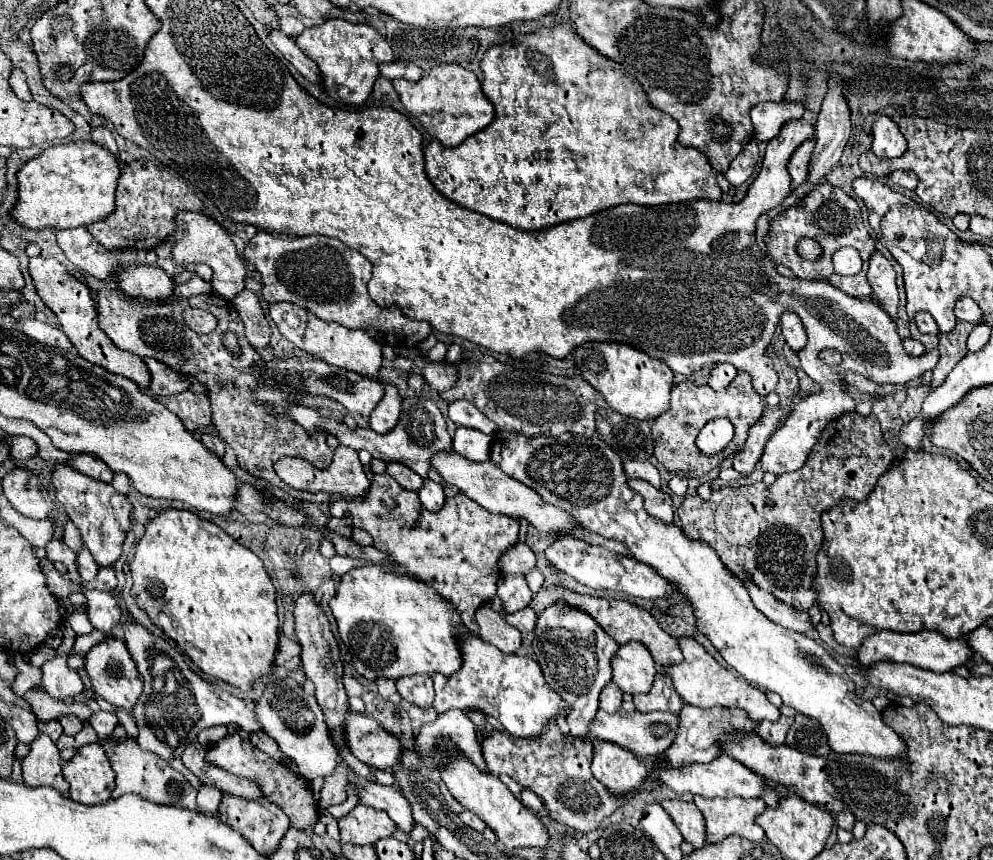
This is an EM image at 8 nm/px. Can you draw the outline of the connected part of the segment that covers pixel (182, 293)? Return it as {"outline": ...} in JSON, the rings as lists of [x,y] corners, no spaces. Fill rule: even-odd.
{"outline":[[[192,276],[188,282],[184,284],[178,284],[174,288],[174,294],[166,300],[172,300],[172,298],[190,298],[190,296],[198,296],[198,294],[206,294],[210,292],[210,282],[202,280],[200,276]]]}

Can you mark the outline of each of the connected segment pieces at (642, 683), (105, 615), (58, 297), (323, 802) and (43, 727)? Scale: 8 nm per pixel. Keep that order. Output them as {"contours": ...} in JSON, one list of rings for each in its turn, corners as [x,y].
{"contours":[[[[628,642],[612,658],[612,682],[628,694],[648,694],[654,682],[654,660],[642,642]]],[[[84,590],[84,596],[88,600],[88,620],[92,628],[104,632],[106,636],[112,636],[112,628],[118,626],[122,616],[116,598],[100,590]]],[[[42,256],[30,258],[30,274],[32,274],[32,280],[36,284],[38,296],[56,314],[56,318],[58,318],[58,322],[62,326],[62,332],[70,338],[70,342],[74,344],[74,348],[78,350],[78,354],[82,358],[106,368],[112,374],[120,374],[120,376],[126,376],[126,378],[134,380],[144,390],[148,388],[150,372],[146,370],[146,364],[142,362],[142,358],[138,358],[136,354],[118,350],[106,338],[106,334],[100,330],[98,310],[96,310],[96,304],[92,302],[92,296],[90,296],[90,290],[86,288],[86,284],[82,284],[78,278],[74,278],[68,272],[68,268],[62,262],[54,260],[54,258],[46,258],[46,260]]],[[[342,760],[336,766],[336,774],[332,774],[332,778],[324,780],[324,786],[320,790],[319,807],[327,809],[328,806],[340,804],[346,800],[346,776],[348,776],[350,768],[348,764]]],[[[50,720],[48,724],[40,724],[40,722],[38,722],[38,728],[40,728],[40,732],[42,732],[42,734],[50,736],[54,742],[56,742],[56,740],[58,740],[58,736],[62,734],[62,726],[60,726],[60,722],[58,722],[58,720]]]]}

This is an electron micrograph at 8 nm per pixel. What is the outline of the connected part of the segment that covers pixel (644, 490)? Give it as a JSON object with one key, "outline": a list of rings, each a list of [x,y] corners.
{"outline":[[[628,480],[628,486],[644,498],[644,510],[650,516],[654,516],[662,522],[668,522],[668,524],[672,522],[672,514],[674,514],[672,512],[672,500],[666,492],[656,490],[654,486],[650,486],[644,480]]]}

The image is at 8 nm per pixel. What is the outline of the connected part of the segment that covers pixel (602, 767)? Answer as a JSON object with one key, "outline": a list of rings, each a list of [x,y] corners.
{"outline":[[[594,740],[594,760],[592,774],[600,780],[610,792],[626,794],[636,788],[646,776],[646,764],[638,760],[628,750],[614,746],[612,742]]]}

